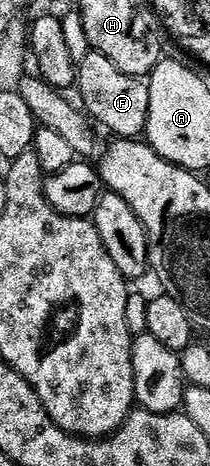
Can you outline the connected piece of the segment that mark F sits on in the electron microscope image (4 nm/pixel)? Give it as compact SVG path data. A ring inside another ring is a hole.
M91 50L81 64L77 65L75 88L76 91L81 91L80 103L84 111L102 129L105 127L107 131L114 132L112 134L114 137L122 140L136 140L144 133L149 121L151 94L148 83L142 77L123 74L123 70L119 70L119 66L111 62L111 58Z

